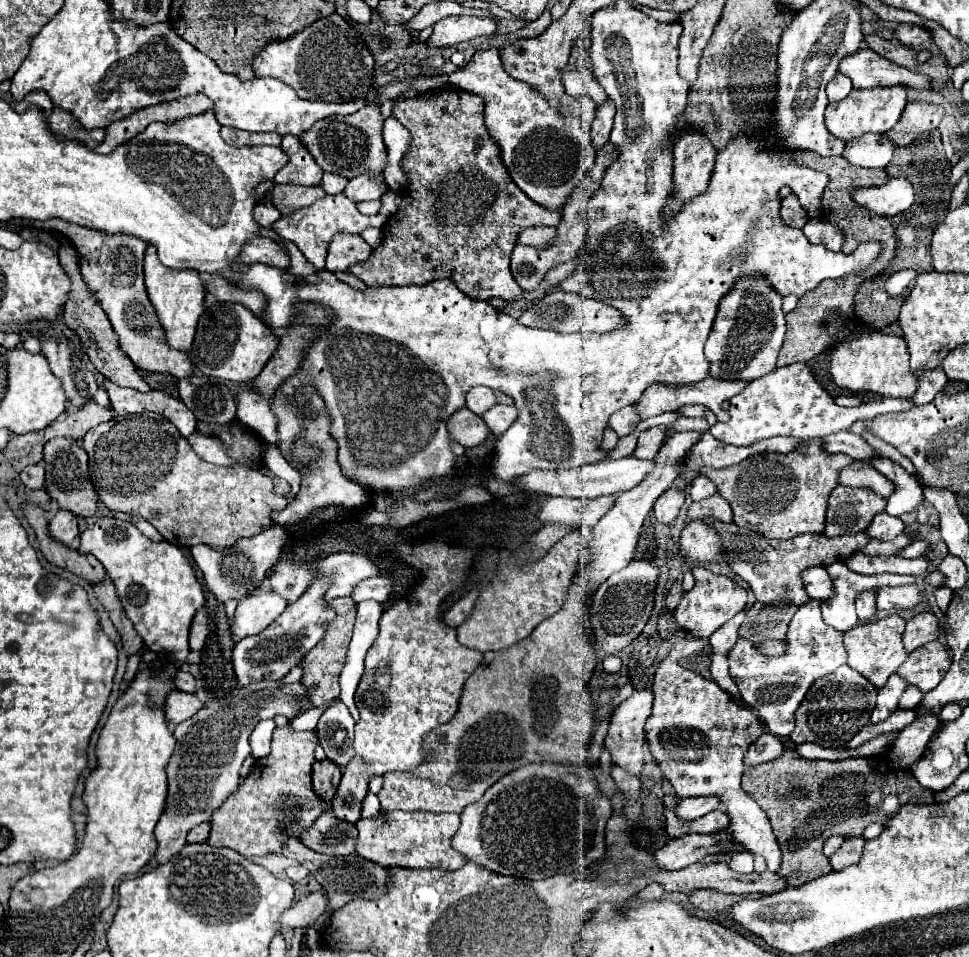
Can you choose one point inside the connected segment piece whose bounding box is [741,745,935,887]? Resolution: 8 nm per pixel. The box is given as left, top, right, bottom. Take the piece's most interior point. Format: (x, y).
(844, 797)

